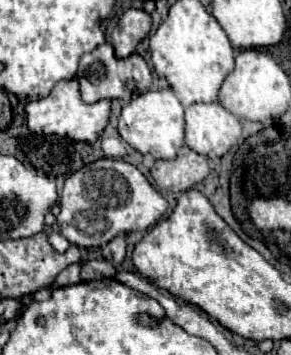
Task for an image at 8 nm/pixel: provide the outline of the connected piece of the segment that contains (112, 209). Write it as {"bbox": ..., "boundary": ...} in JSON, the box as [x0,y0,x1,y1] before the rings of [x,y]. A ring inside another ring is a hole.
{"bbox":[57,158,167,246],"boundary":[[[101,158],[85,164],[65,180],[57,216],[59,232],[75,246],[105,246],[119,234],[151,228],[167,210],[167,200],[147,182],[147,178],[129,162]],[[101,188],[101,204],[99,204]]]}

